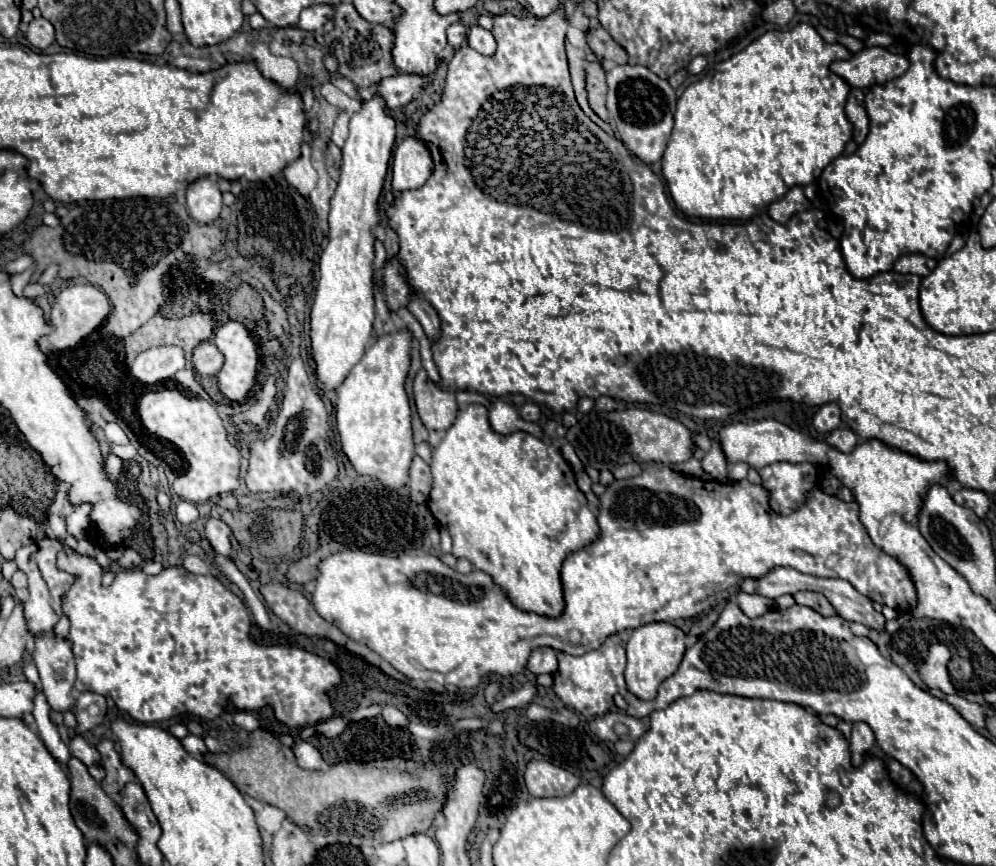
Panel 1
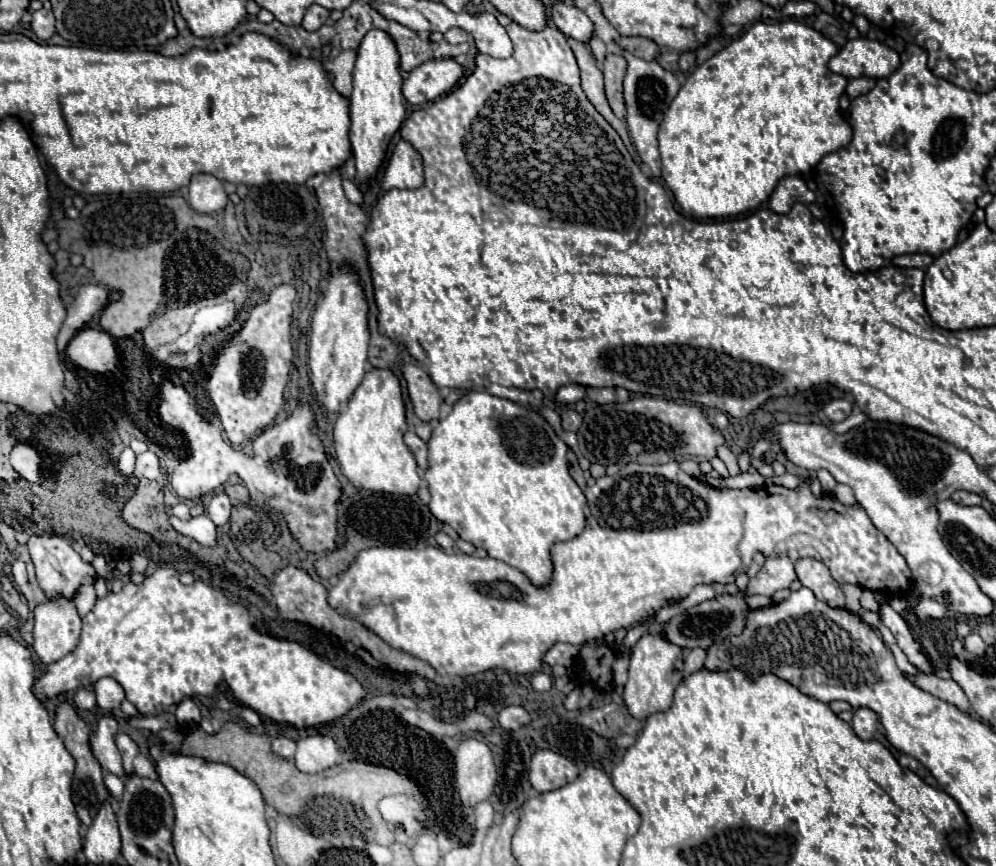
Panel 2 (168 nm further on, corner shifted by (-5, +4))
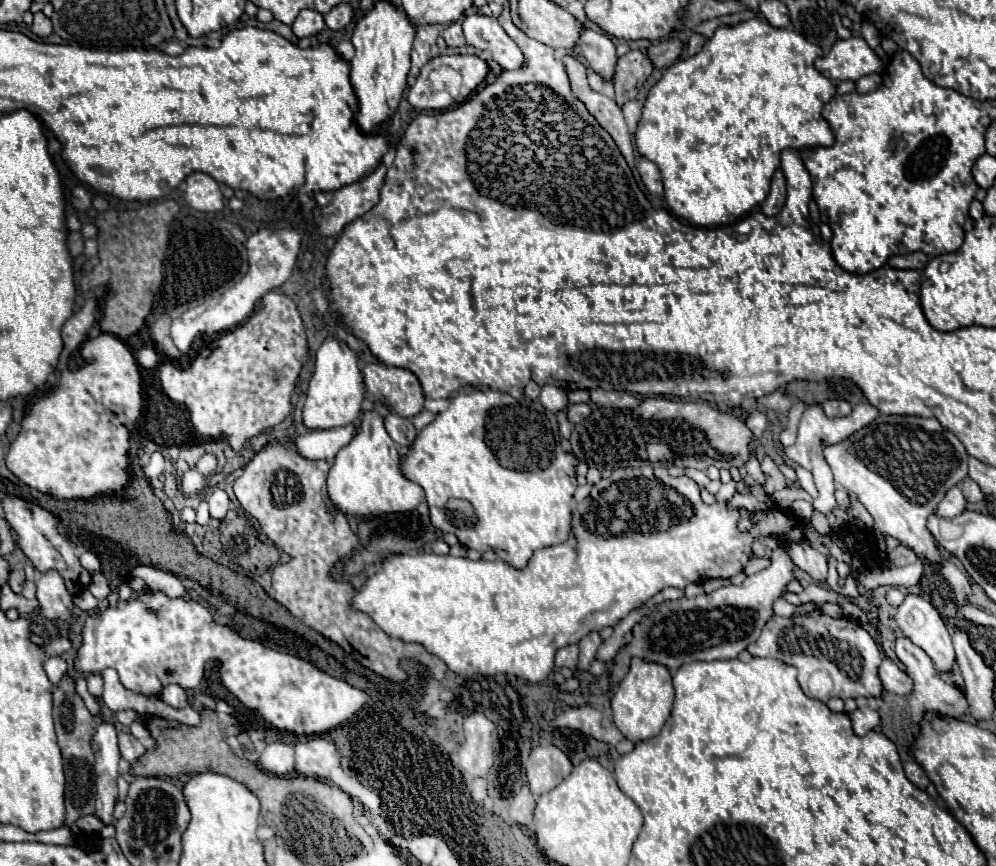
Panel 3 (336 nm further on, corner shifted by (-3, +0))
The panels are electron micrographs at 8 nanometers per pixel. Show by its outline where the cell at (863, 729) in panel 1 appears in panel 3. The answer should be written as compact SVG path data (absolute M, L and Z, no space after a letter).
M857 708L855 712L851 712L851 720L853 720L853 730L857 736L865 736L869 730L873 730L879 724L879 714L871 708Z

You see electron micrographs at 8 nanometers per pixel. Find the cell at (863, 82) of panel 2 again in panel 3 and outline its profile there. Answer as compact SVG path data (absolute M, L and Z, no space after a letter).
M867 74L867 76L863 76L863 78L857 80L857 92L859 94L871 92L871 90L879 88L879 84L881 84L881 76L879 74Z

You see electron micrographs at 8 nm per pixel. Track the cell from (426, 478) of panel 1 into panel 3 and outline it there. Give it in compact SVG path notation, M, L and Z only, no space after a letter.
M385 414L385 430L387 434L401 446L409 446L415 436L417 436L417 430L415 426L411 424L409 418L403 418L403 416L397 416L397 414Z

